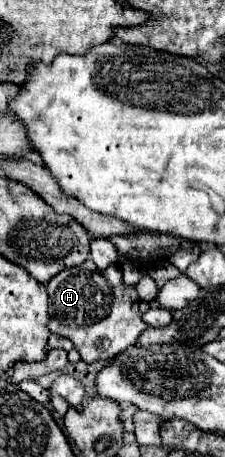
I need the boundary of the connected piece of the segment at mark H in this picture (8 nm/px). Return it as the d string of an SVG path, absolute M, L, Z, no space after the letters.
M87 259L77 267L63 269L47 283L49 331L73 341L85 363L107 361L125 351L149 327L139 313L139 295L121 281L121 269L109 265L105 271Z

